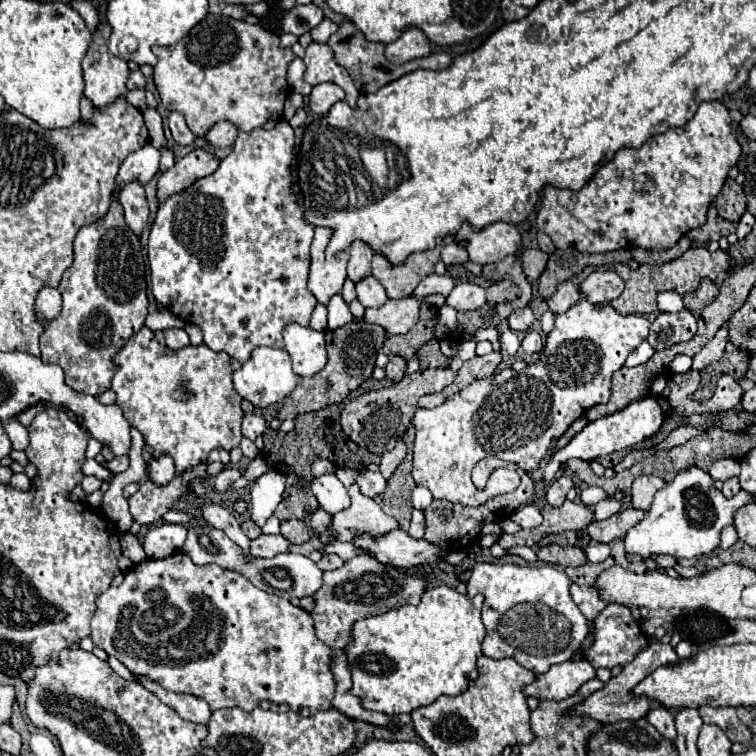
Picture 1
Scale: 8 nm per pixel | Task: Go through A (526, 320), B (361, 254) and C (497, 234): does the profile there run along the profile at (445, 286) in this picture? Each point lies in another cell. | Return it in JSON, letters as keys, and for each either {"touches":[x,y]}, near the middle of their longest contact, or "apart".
{"A":"apart","B":"apart","C":"apart"}

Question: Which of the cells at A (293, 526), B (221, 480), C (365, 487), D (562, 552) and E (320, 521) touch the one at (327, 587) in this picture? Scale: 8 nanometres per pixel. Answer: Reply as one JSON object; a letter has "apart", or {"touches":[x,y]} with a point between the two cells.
{"A":"apart","B":"apart","C":"apart","D":"apart","E":"apart"}

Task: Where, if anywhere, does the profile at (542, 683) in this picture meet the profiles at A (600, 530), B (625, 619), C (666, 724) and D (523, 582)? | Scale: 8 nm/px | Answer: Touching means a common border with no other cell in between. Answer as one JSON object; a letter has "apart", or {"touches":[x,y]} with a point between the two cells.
{"A":"apart","B":{"touches":[589,662]},"C":"apart","D":{"touches":[552,665]}}

